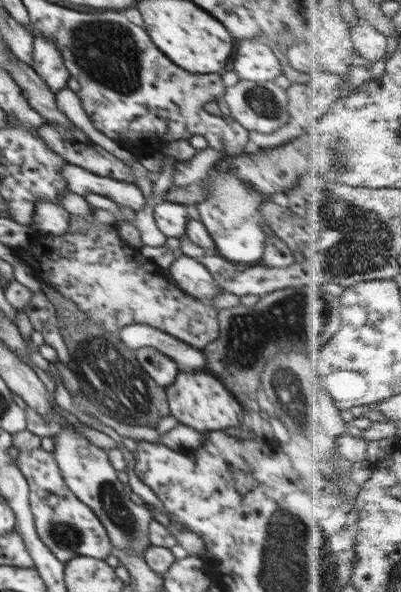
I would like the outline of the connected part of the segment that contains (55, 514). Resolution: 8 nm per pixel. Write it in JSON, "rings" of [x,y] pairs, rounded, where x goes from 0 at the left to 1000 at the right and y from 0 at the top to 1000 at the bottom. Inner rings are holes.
{"rings":[[[102,755],[62,764],[50,760],[42,787],[72,819],[72,853],[95,907],[152,949],[195,939],[262,946],[284,934],[264,892],[229,860],[192,843],[167,821],[132,764]]]}

